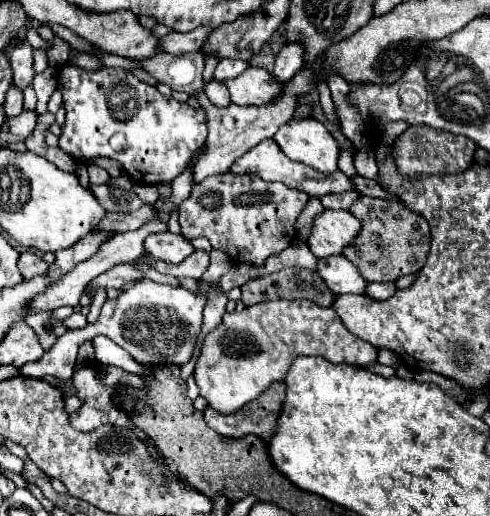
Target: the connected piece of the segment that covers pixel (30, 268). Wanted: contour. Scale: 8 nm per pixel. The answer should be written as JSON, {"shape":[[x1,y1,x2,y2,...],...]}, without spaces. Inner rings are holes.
{"shape":[[24,252,20,256,18,268,20,268,20,272,22,272,22,276,26,280,30,280,34,276,46,276,46,272,48,272,48,264,40,256,36,256,32,252]]}

